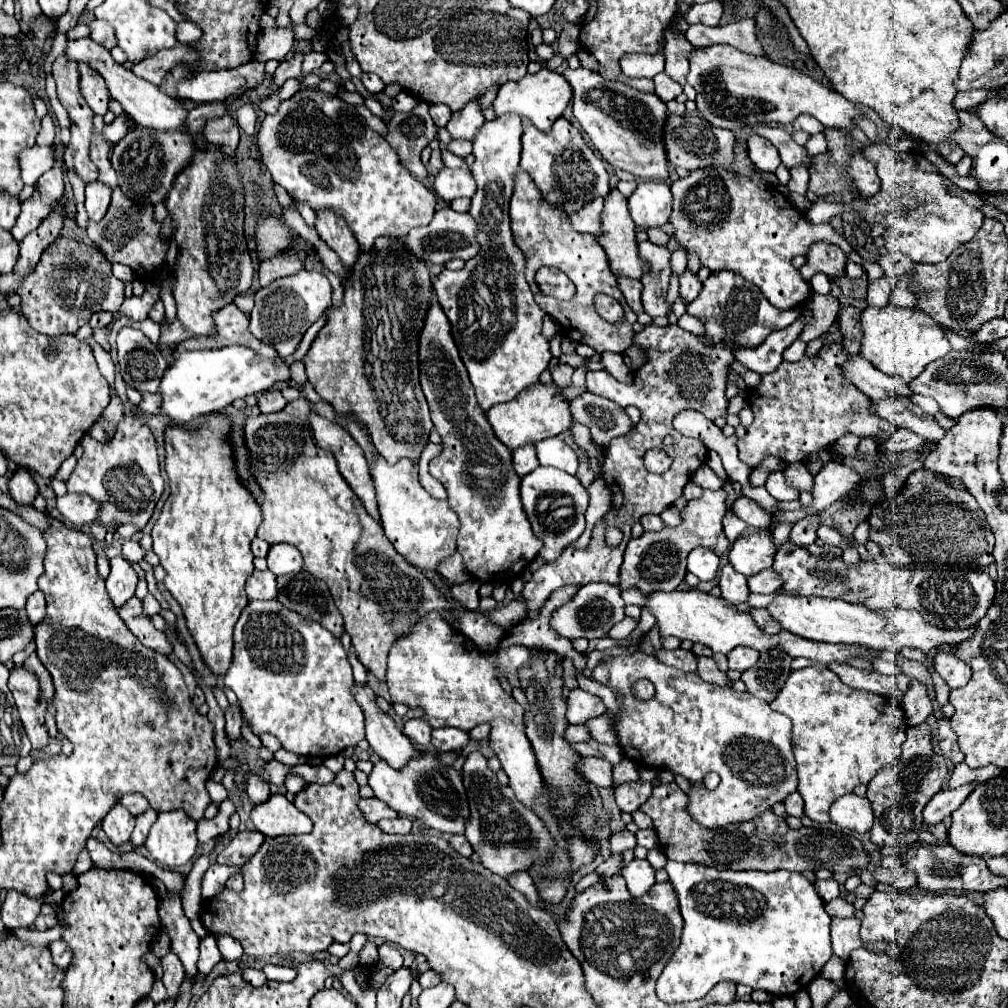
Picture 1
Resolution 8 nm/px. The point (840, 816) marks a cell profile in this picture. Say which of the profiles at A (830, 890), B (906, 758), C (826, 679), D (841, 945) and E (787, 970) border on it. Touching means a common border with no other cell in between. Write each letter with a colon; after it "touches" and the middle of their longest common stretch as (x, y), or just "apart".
A: apart
B: touches (872, 812)
C: touches (834, 801)
D: apart
E: apart

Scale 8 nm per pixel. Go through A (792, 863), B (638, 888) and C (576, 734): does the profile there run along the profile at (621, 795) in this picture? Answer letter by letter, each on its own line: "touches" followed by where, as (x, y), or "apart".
A: touches (647, 799)
B: apart
C: apart

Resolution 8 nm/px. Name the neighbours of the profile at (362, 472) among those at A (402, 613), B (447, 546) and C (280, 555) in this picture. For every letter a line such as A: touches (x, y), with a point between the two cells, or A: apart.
A: touches (338, 468)
B: touches (374, 489)
C: apart

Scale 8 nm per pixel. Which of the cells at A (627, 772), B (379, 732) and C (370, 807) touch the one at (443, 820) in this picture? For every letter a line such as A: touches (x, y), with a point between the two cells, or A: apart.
A: apart
B: touches (404, 766)
C: touches (387, 804)

